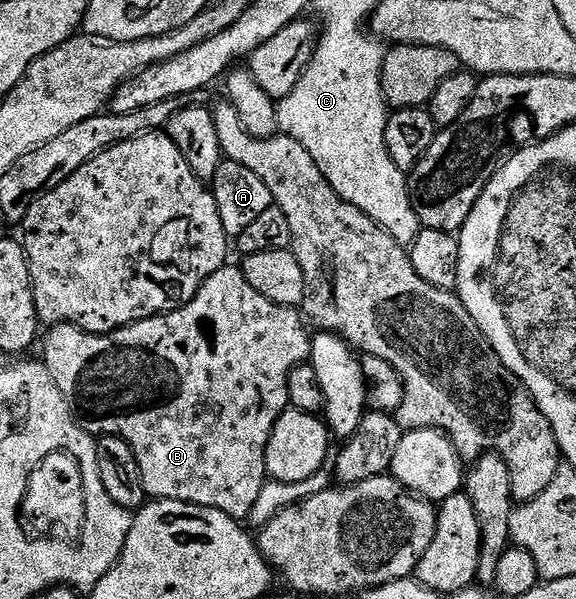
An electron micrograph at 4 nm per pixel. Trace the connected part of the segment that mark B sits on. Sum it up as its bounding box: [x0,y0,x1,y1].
[40,264,312,520]

